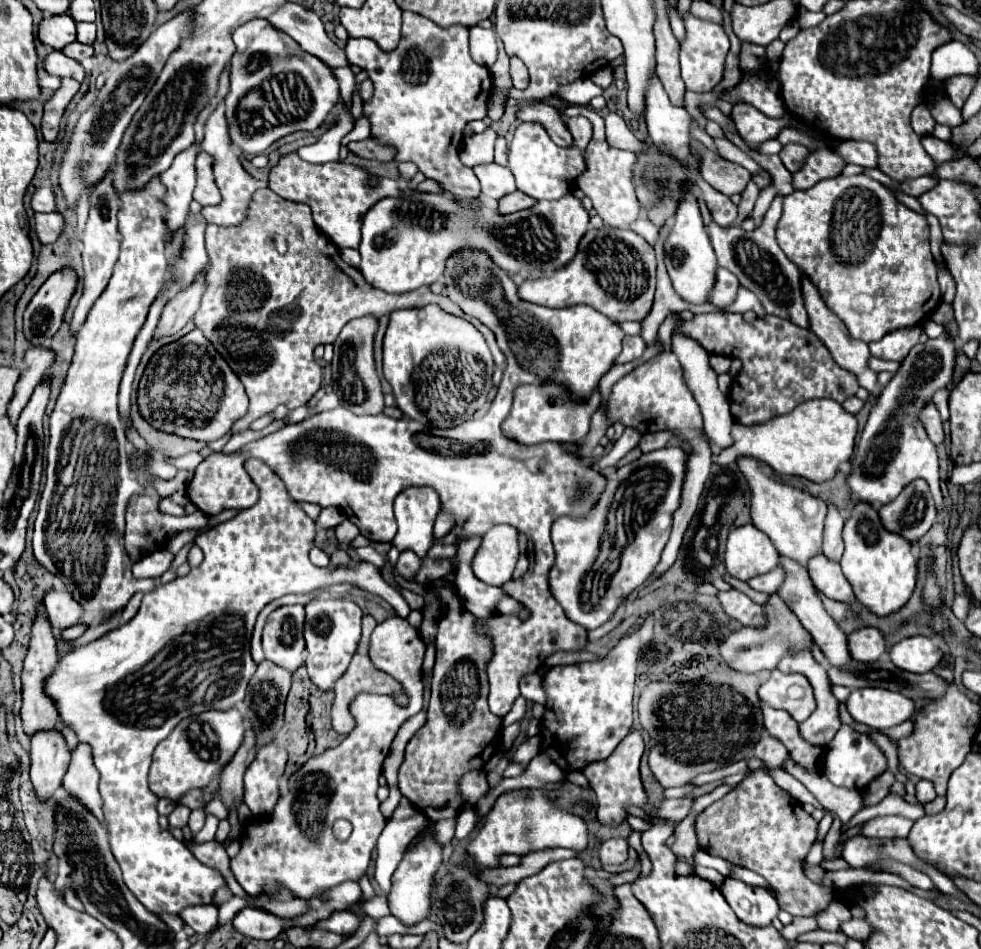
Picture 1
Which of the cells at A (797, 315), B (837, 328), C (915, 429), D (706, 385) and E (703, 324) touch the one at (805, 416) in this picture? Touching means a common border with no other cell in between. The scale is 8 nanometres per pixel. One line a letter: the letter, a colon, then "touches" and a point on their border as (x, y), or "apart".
A: apart
B: apart
C: touches (854, 452)
D: touches (730, 437)
E: touches (789, 412)

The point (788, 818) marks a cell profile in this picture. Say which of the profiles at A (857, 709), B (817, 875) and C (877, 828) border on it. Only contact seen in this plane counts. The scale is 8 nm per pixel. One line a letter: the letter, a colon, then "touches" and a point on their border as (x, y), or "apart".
A: apart
B: touches (806, 876)
C: apart

